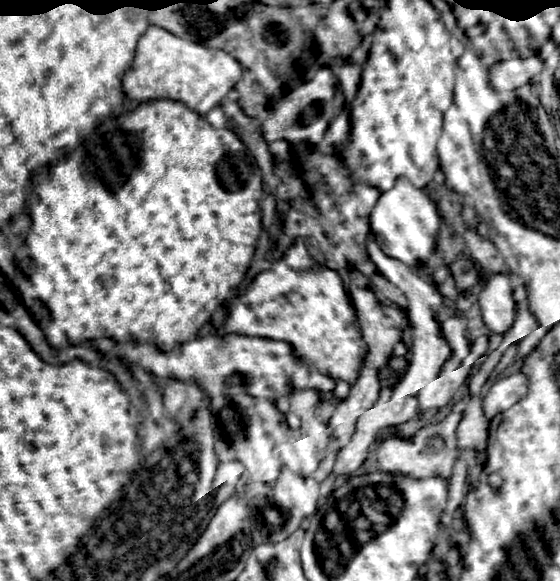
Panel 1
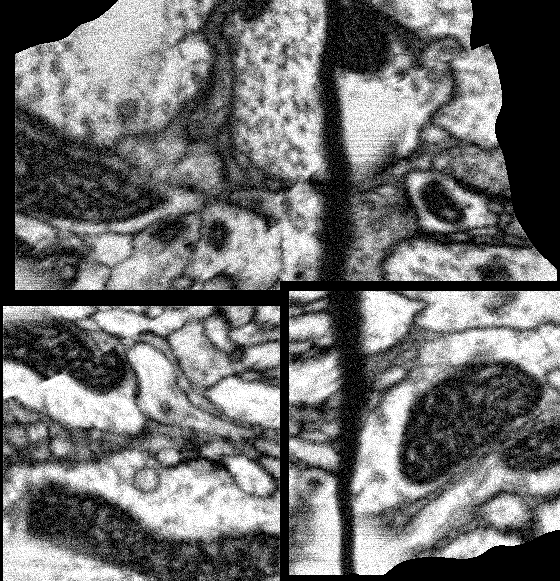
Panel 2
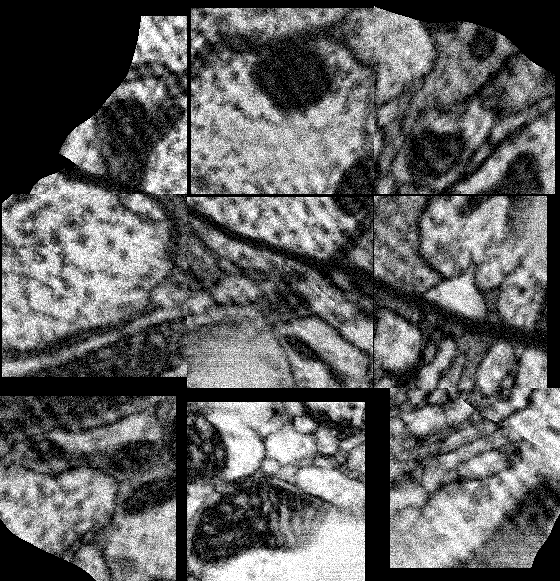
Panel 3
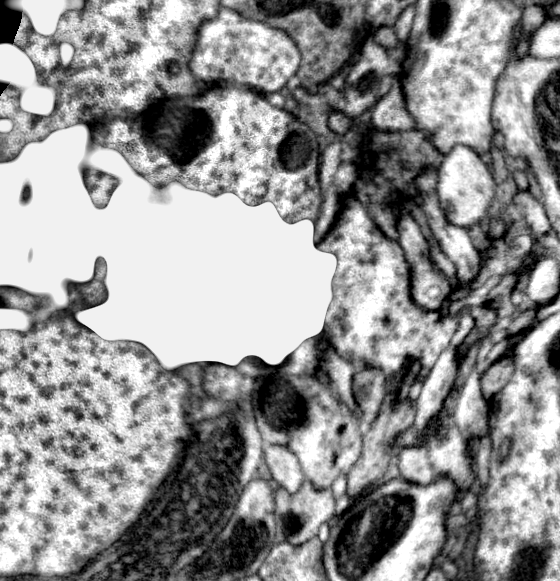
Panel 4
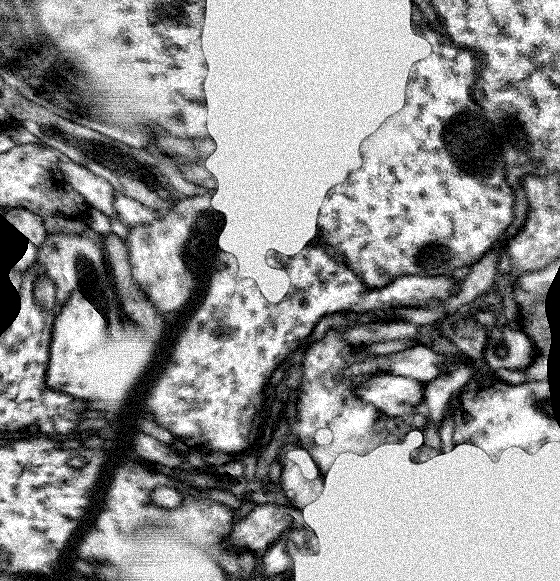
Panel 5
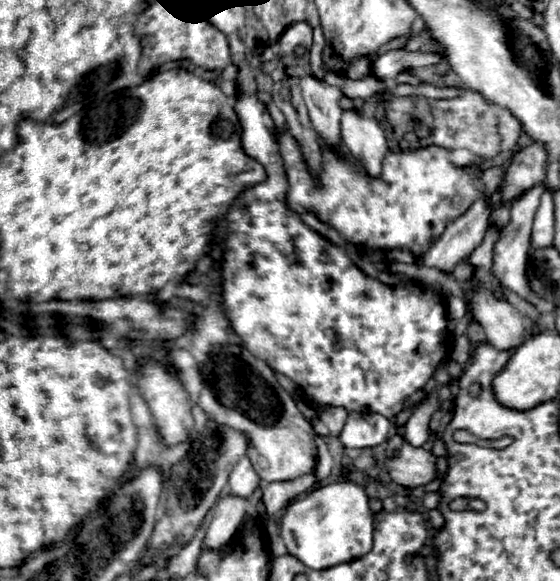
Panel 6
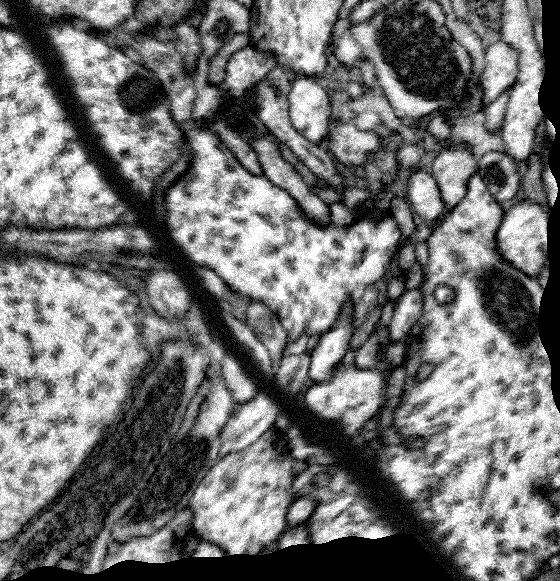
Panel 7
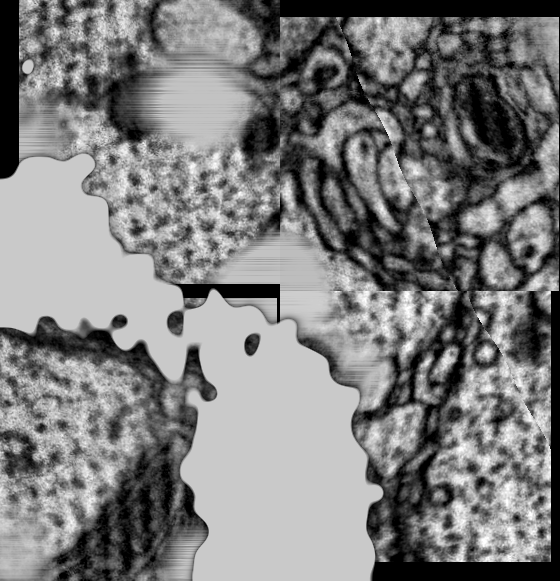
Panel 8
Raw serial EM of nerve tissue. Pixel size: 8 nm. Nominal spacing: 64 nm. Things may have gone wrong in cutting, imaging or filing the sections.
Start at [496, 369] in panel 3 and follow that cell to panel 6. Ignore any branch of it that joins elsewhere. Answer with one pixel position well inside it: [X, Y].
[503, 327]

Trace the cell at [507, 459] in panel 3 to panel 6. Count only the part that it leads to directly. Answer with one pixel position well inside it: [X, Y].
[417, 429]

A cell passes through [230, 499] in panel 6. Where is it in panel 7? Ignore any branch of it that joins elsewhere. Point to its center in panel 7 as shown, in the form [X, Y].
[248, 424]

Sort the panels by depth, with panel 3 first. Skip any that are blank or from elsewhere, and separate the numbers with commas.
3, 2, 1, 4, 7, 8, 5, 6

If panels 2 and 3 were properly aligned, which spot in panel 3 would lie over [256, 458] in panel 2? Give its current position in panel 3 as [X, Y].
[466, 451]

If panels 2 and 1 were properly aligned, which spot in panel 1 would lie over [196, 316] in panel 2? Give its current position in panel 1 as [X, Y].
[316, 415]

